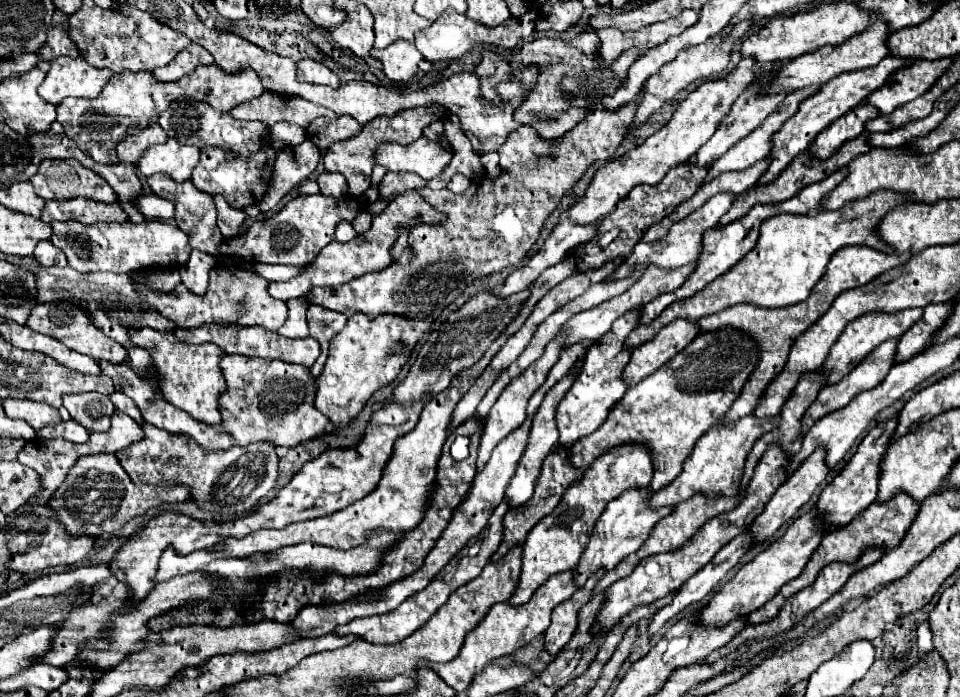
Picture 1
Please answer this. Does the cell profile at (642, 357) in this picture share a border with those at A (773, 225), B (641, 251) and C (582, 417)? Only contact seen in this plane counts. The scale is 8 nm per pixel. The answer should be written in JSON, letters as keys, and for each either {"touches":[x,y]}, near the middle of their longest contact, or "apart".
{"A":{"touches":[662,328]},"B":"apart","C":{"touches":[623,371]}}

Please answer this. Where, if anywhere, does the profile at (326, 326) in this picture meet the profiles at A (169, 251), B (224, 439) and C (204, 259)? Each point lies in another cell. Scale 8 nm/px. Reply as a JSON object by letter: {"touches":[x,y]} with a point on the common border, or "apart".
{"A":"apart","B":{"touches":[311,374]},"C":"apart"}

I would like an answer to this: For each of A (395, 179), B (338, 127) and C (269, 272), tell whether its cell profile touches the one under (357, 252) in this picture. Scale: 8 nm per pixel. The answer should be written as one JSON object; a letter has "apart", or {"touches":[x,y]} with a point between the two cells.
{"A":{"touches":[401,194]},"B":"apart","C":{"touches":[286,279]}}

